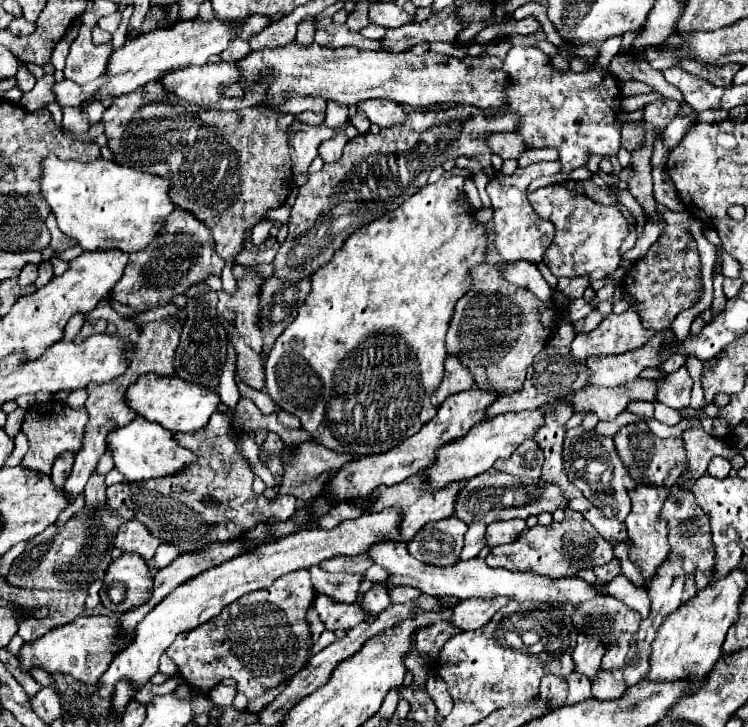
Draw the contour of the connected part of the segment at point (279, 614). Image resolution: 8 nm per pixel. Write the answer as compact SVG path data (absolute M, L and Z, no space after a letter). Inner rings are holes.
M296 570L280 576L264 592L250 592L236 602L236 614L226 608L216 620L208 620L208 624L180 634L166 654L188 686L210 692L222 678L234 678L238 692L254 700L278 688L308 664L312 632L306 622L306 612L314 602L314 586L308 570Z

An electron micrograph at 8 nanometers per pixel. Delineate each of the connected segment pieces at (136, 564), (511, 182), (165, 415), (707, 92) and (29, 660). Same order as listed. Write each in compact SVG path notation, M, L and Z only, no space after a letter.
M122 554L106 570L100 600L108 610L124 612L148 600L150 590L152 576L146 560L136 554Z
M536 162L526 168L516 168L512 174L498 172L488 180L486 190L494 208L494 242L502 260L542 260L546 248L554 238L554 224L542 220L528 204L526 186L534 178L558 172L560 172L558 162Z
M146 372L138 376L134 384L126 390L126 404L146 420L156 420L160 426L168 428L170 432L196 432L208 424L210 416L216 412L220 396L198 384L188 384L176 376L156 376L154 372Z
M678 66L672 67L672 76L668 76L668 72L665 71L664 76L670 84L674 84L684 94L686 98L684 102L692 106L694 112L717 108L725 92L725 88L715 86L693 74L690 75Z
M78 616L70 624L58 626L48 630L44 636L26 642L20 648L18 662L24 672L30 672L32 668L42 668L50 674L54 672L64 672L70 674L74 680L86 682L86 684L96 684L96 680L108 670L108 664L112 656L124 648L132 634L122 636L118 632L118 620L108 618L108 616Z

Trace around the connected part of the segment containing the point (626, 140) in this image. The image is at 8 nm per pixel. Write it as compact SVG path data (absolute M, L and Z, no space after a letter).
M626 124L622 128L622 144L626 146L626 150L634 150L636 146L640 146L644 142L644 132L638 128L638 124Z

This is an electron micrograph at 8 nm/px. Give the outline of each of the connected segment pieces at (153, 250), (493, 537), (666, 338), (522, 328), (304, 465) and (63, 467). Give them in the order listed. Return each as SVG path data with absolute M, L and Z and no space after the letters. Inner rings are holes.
M176 206L166 218L164 230L150 242L150 246L130 254L122 278L114 284L108 296L134 312L144 312L168 304L174 296L204 282L208 276L222 276L224 266L226 260L218 256L210 228L192 212Z
M512 518L512 520L506 520L506 522L488 524L488 528L486 528L488 546L500 546L500 544L512 542L512 540L516 540L516 536L524 528L526 528L526 520L522 520L522 518Z
M632 306L632 308L628 308L624 314L608 314L608 316L600 322L600 326L598 326L596 330L578 334L578 336L572 340L570 348L572 348L572 356L576 356L578 360L586 360L586 358L596 356L596 354L604 354L604 356L608 356L608 354L620 354L620 352L636 350L636 348L644 346L644 344L646 344L650 338L654 338L656 334L662 336L660 354L668 354L668 352L672 350L672 340L674 340L674 332L672 332L672 328L664 328L664 330L660 330L660 332L644 328L644 326L642 326L642 316L640 316L638 308Z
M476 264L470 268L470 276L472 286L456 302L450 320L446 350L470 370L476 388L492 388L500 396L520 392L526 368L556 330L554 316L560 316L560 308L554 306L552 312L552 308L542 304L530 290L508 284L494 264Z
M314 440L284 446L284 450L280 452L278 458L280 458L282 466L284 466L284 480L280 484L278 494L292 494L292 496L296 496L300 500L310 500L312 496L316 496L316 492L322 490L328 476L332 476L332 472L336 468L340 468L342 464L352 460L352 456L344 456L344 454L338 454L338 452L328 452L328 448L320 446Z
M64 452L56 458L54 466L52 466L52 472L50 472L50 478L52 478L52 484L62 488L64 486L64 480L68 478L68 472L72 468L72 462L74 462L74 454L72 452Z

